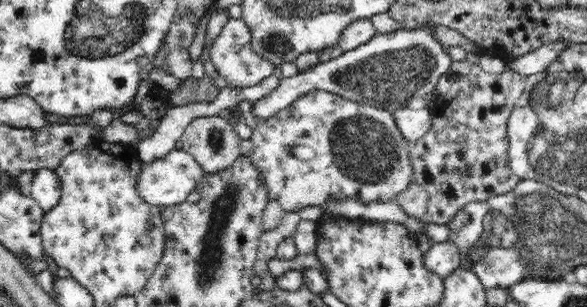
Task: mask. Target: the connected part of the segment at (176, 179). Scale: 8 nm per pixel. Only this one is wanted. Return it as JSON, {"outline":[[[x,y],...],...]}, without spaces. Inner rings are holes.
{"outline":[[[181,149],[172,150],[154,162],[144,164],[136,180],[136,193],[140,200],[154,206],[174,207],[188,198],[194,189],[200,190],[206,172],[192,155]]]}

